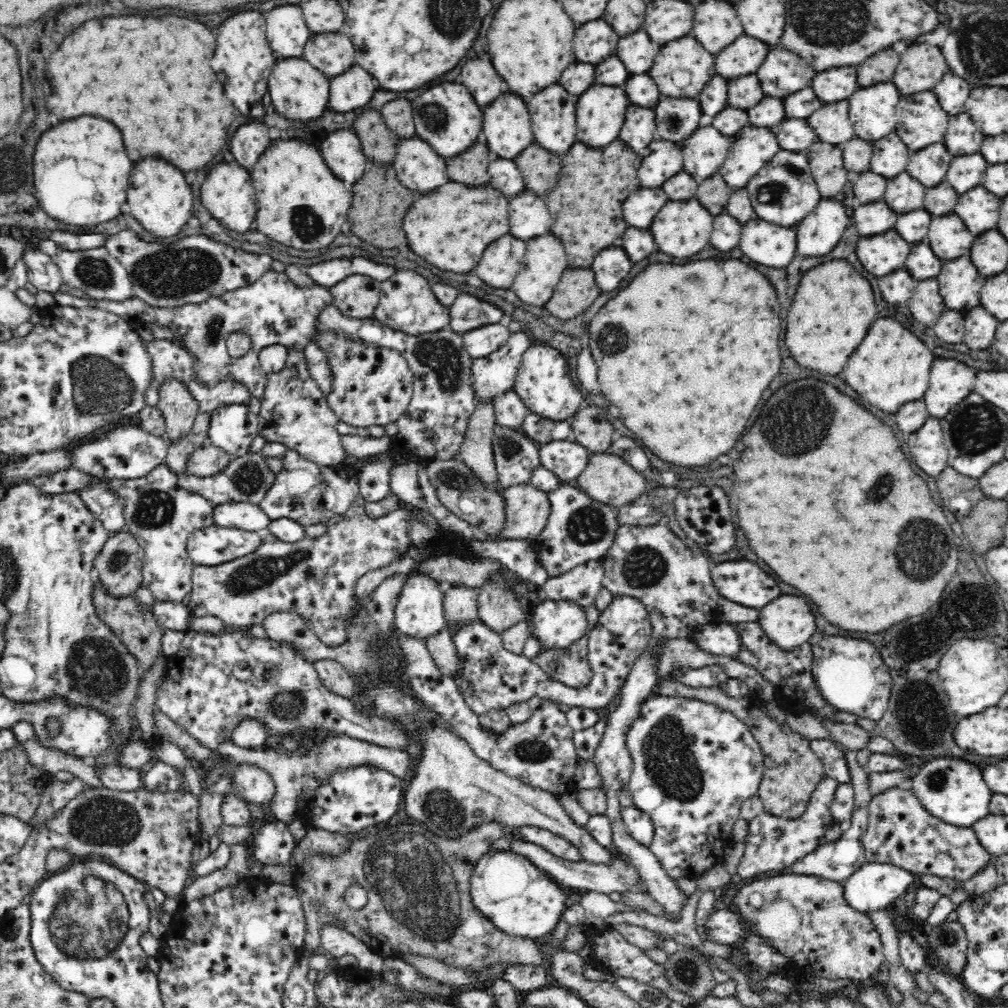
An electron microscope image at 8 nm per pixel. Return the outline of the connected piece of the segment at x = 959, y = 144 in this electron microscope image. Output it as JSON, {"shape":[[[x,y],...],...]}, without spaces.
{"shape":[[[958,114],[950,118],[943,143],[952,154],[974,154],[980,150],[980,144],[984,140],[984,134],[974,126],[972,118],[968,114]]]}

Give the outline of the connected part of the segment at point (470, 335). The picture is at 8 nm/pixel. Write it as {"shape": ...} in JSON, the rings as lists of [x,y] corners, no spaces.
{"shape":[[[501,323],[482,325],[463,333],[463,343],[473,359],[488,356],[508,342],[511,332]]]}

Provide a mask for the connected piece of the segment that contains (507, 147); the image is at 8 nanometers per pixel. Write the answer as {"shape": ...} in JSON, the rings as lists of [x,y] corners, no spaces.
{"shape":[[[502,94],[486,106],[483,114],[483,130],[492,154],[513,160],[534,143],[530,114],[520,96]]]}

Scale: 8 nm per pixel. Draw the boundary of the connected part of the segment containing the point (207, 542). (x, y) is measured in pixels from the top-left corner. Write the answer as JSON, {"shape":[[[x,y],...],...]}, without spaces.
{"shape":[[[214,524],[190,534],[186,540],[186,551],[195,565],[215,567],[249,555],[260,544],[260,532],[250,533]]]}

